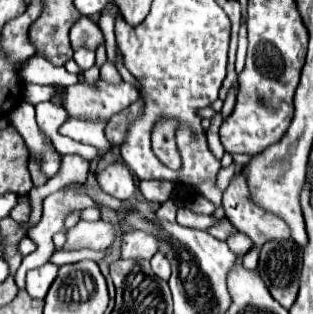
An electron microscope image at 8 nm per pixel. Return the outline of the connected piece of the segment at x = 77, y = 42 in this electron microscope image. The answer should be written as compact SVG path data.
M82 17L70 31L70 45L74 51L80 47L96 51L102 43L104 43L104 35L102 35L100 27L88 17Z

